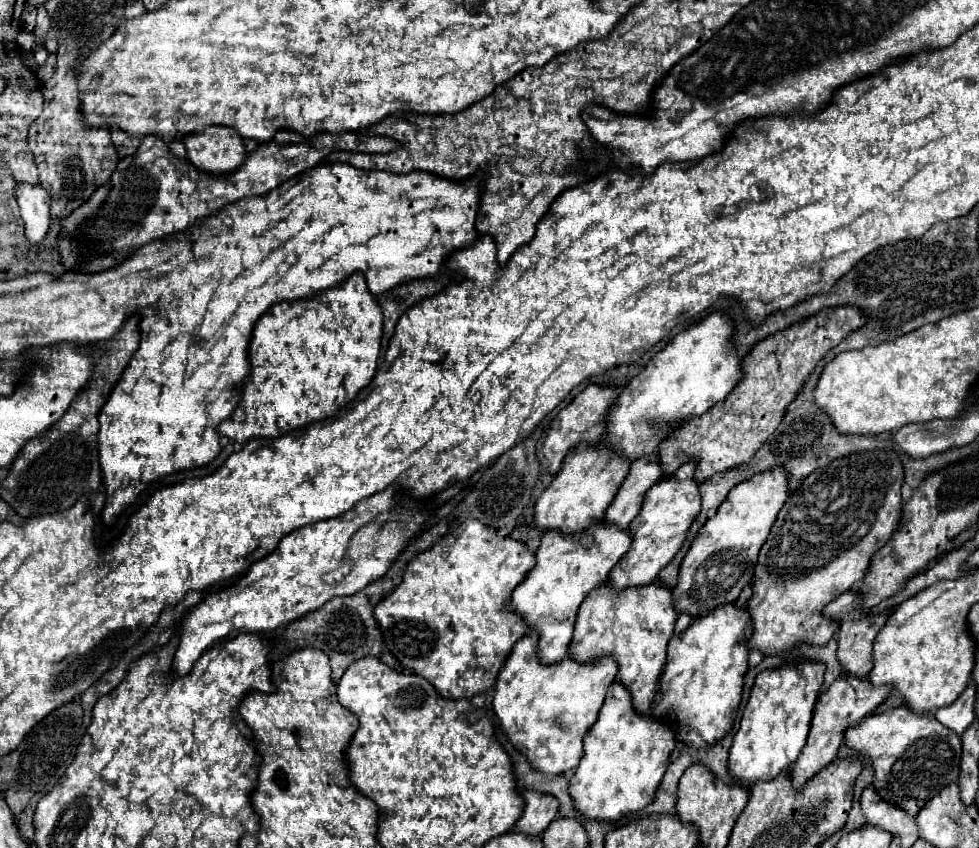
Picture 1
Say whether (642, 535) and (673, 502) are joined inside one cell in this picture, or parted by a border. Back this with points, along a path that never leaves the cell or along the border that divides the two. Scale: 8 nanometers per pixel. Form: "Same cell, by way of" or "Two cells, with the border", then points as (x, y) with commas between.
Same cell, by way of (656, 516)

